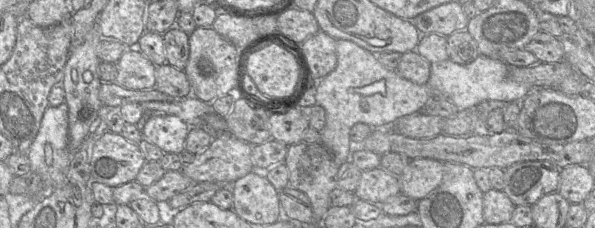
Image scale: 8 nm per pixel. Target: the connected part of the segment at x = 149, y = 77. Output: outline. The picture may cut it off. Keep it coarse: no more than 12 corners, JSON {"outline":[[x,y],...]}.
{"outline":[[127,48],[116,62],[115,83],[133,90],[156,84],[156,65]]}

